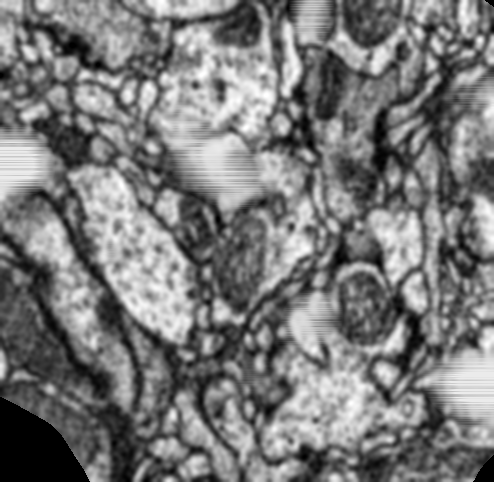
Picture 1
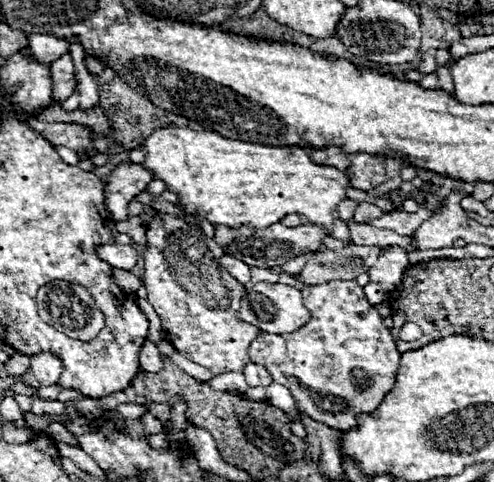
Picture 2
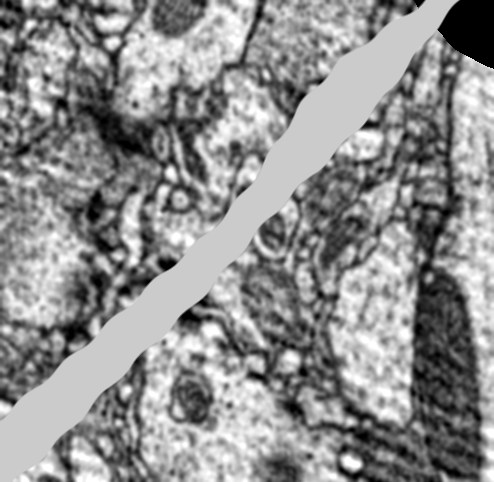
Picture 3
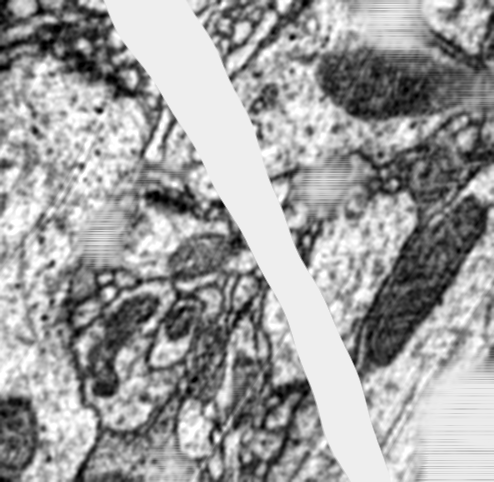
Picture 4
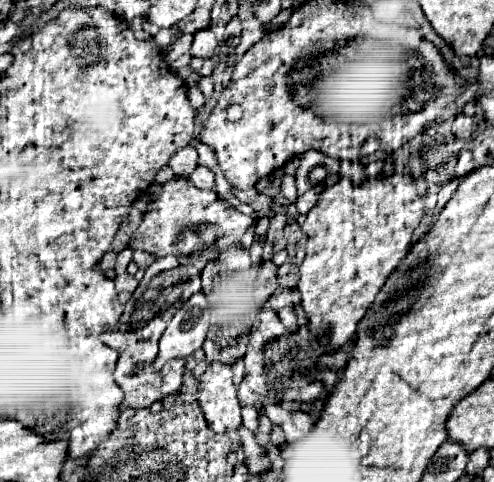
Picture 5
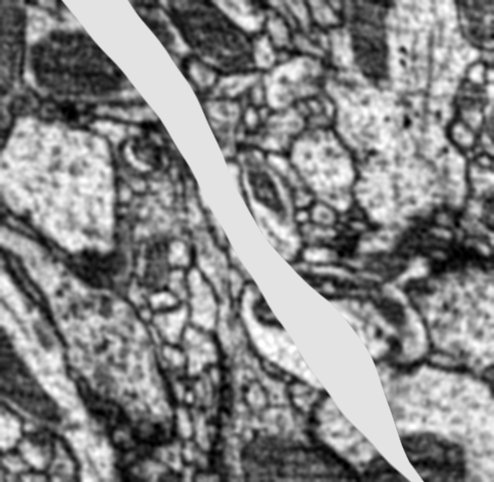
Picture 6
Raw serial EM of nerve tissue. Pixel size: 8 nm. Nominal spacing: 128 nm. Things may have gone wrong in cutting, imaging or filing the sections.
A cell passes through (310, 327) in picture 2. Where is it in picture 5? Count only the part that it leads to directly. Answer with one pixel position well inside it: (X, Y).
(167, 287)

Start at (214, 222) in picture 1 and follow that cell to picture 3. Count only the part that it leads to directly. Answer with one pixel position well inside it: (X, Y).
(337, 249)

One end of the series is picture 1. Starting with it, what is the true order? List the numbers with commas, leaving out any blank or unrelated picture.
1, 2, 3, 4, 5, 6

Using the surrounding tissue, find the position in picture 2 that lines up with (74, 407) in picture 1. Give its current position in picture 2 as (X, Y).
(187, 30)

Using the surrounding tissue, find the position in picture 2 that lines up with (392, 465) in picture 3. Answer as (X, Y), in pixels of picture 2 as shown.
(97, 118)

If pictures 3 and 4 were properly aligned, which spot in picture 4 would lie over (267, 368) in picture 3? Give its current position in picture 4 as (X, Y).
(290, 178)

